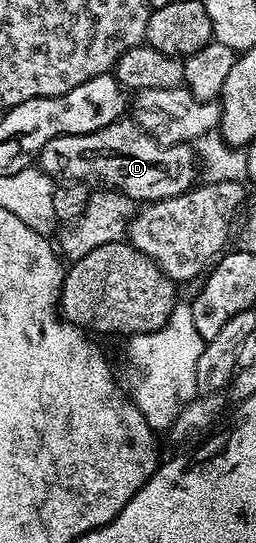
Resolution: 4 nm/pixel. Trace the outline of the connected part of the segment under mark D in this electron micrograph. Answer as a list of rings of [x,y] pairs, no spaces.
[[[117,121],[101,131],[85,135],[54,137],[54,141],[46,144],[39,153],[39,170],[56,181],[75,181],[100,189],[115,189],[133,201],[141,199],[139,202],[144,205],[191,191],[198,179],[195,150],[188,145],[168,147],[153,135],[147,135],[135,122],[124,122]]]

